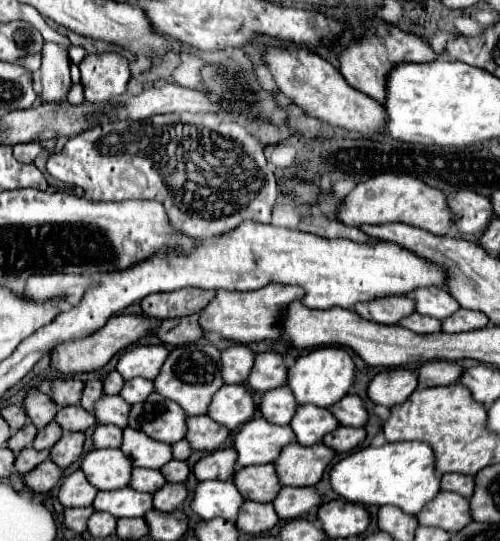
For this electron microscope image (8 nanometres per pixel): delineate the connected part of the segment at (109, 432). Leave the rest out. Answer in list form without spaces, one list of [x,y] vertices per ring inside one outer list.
[[[96,426],[94,432],[94,448],[118,448],[122,446],[122,430],[118,426]]]

